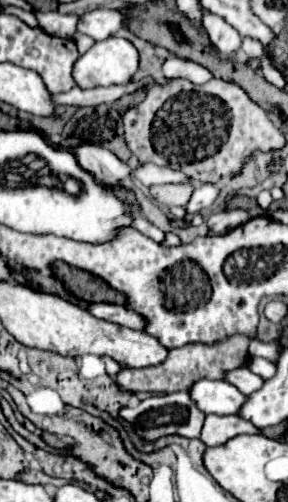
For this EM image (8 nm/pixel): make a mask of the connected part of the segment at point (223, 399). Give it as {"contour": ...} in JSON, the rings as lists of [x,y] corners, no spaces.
{"contour":[[[206,378],[196,380],[188,388],[188,394],[192,402],[198,406],[198,410],[202,410],[204,414],[218,414],[218,416],[236,414],[238,406],[242,406],[242,402],[246,400],[246,396],[228,382],[206,380]]]}

